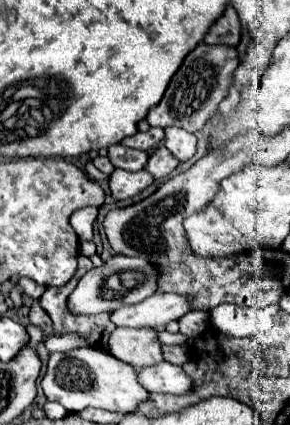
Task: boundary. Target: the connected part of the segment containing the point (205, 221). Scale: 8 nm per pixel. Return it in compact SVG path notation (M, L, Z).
M207 205L205 209L185 217L183 227L193 255L231 257L247 247L243 235L213 205Z

